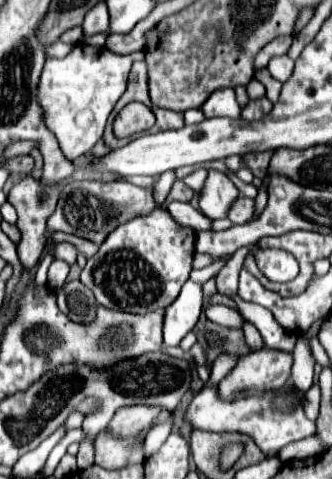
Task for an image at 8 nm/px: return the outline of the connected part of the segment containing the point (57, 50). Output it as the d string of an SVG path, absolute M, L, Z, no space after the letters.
M54 42L52 46L48 46L46 48L46 52L48 52L48 56L52 56L52 58L64 58L64 56L68 56L70 52L72 52L72 44L64 44L64 42Z

